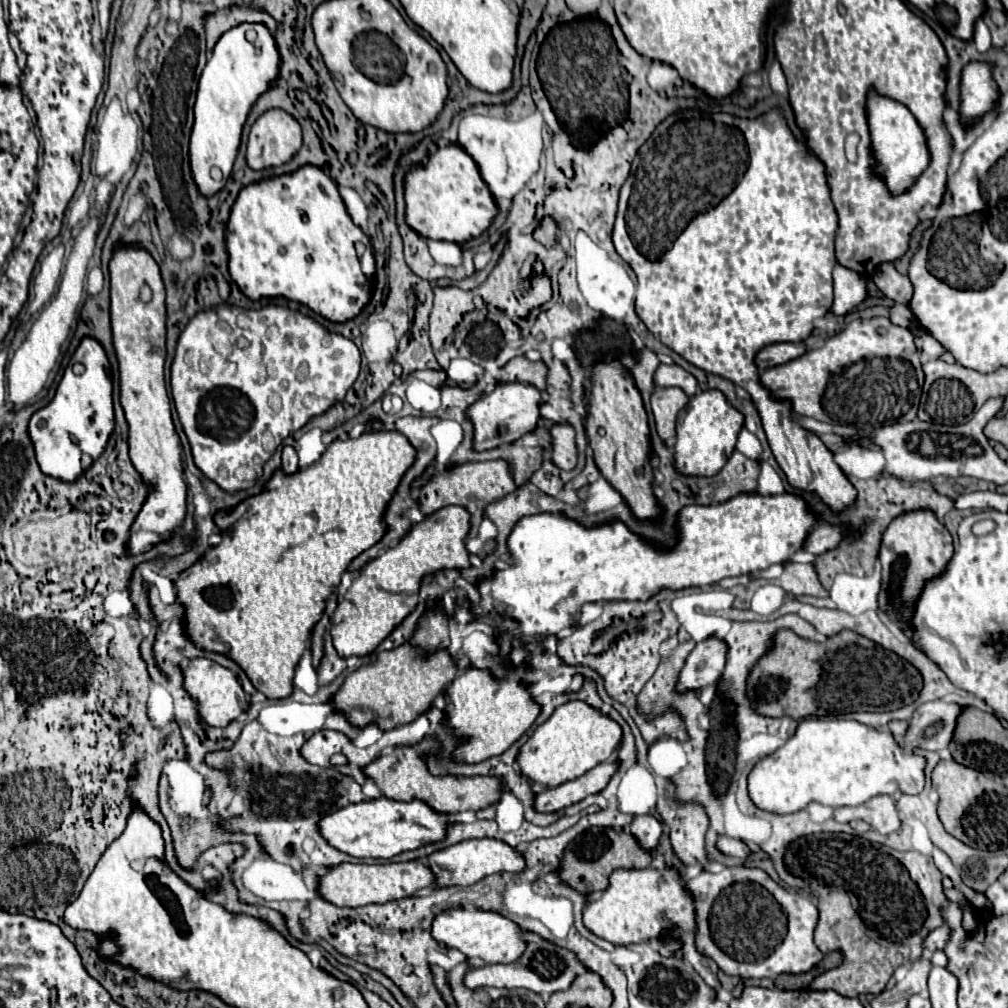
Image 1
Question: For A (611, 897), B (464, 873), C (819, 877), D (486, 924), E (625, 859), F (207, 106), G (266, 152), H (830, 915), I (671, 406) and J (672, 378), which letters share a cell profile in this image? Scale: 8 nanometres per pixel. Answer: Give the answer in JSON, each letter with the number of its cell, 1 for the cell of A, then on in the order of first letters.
{"A":1,"B":2,"C":3,"D":4,"E":5,"F":6,"G":7,"H":3,"I":8,"J":9}

